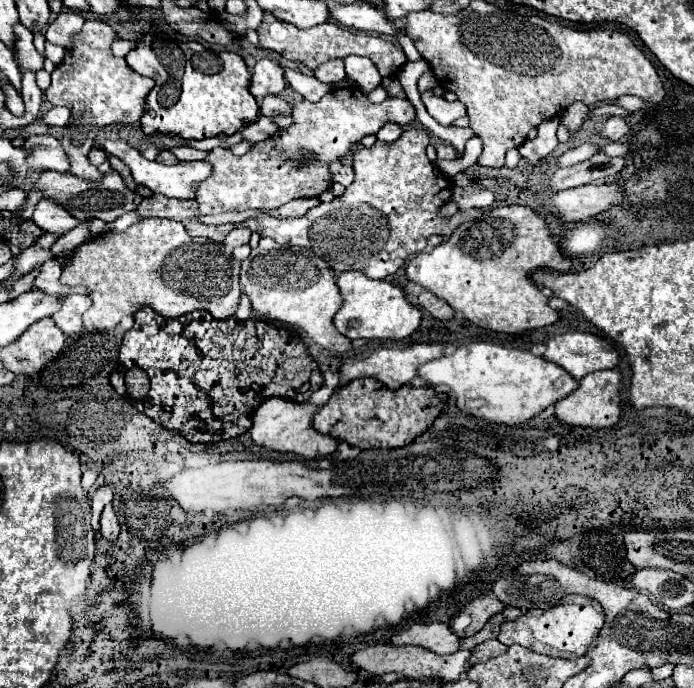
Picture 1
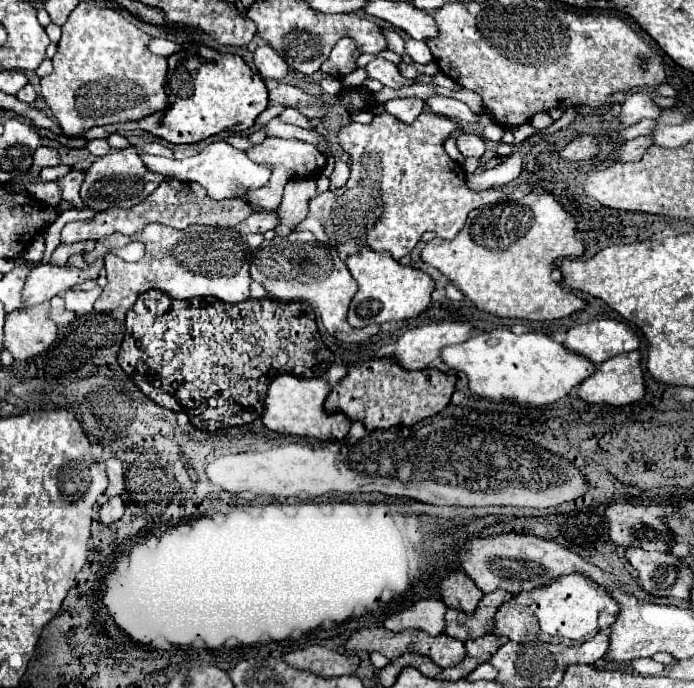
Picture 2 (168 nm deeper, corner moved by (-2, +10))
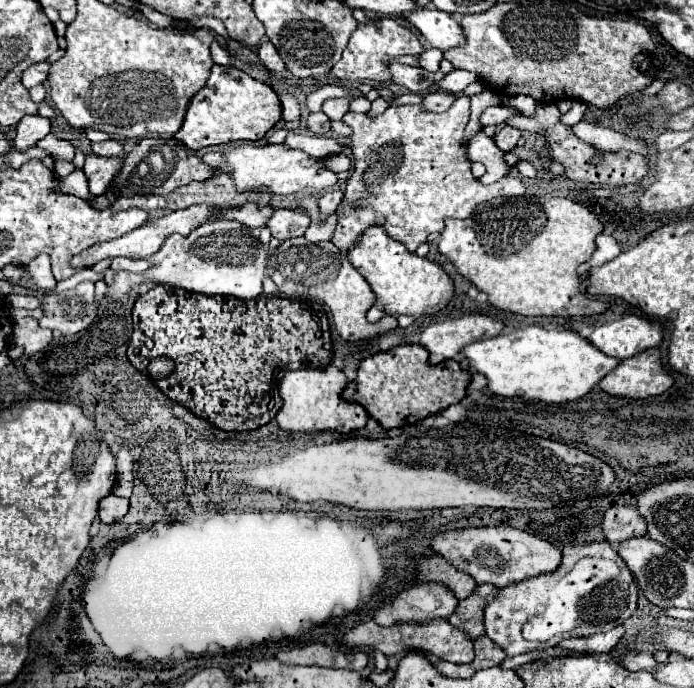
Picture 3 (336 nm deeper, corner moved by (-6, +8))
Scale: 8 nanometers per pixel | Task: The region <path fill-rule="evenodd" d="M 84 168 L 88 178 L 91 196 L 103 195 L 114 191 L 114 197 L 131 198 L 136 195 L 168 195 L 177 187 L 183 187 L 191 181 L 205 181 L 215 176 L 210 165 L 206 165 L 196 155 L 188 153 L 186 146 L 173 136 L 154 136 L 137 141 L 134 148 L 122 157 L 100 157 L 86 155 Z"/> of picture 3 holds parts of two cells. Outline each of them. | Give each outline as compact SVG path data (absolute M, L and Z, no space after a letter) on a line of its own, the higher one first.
M154 136L137 141L134 148L122 156L122 167L113 175L108 191L114 191L114 197L131 198L136 195L168 195L177 187L183 187L191 181L205 181L215 176L210 165L206 165L196 155L188 153L186 146L173 136Z
M96 154L86 155L84 168L81 169L88 178L91 196L106 194L107 185L122 167L122 157L100 157Z

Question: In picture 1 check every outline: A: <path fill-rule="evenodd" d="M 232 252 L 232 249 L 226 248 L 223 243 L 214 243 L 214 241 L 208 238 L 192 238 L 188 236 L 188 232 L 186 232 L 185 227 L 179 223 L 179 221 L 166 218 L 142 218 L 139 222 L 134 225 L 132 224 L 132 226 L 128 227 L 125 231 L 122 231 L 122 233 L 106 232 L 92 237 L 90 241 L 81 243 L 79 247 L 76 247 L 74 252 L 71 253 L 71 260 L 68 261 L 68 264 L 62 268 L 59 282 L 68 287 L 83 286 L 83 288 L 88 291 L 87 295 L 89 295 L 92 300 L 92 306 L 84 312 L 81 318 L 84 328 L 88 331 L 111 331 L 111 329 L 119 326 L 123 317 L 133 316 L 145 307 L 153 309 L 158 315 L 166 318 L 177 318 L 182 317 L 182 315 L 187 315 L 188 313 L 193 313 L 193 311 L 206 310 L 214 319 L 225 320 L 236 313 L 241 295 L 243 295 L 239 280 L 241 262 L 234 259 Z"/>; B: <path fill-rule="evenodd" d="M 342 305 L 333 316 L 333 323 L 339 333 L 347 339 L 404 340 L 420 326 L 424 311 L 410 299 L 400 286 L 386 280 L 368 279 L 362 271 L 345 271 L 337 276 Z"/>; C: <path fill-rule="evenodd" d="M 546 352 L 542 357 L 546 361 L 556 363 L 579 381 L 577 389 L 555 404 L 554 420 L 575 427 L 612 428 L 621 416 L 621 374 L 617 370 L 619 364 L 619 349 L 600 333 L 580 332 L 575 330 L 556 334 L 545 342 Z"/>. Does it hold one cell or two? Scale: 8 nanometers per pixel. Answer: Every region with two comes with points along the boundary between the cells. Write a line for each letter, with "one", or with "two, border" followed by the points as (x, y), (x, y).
A: one
B: one
C: two, border (615, 369), (593, 370), (588, 372), (579, 382)

